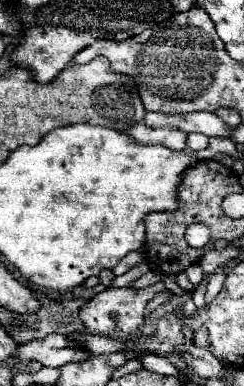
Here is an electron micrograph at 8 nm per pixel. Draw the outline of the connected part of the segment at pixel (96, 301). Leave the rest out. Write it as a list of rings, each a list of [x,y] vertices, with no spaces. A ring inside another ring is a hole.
[[[151,284],[147,288],[107,288],[99,294],[95,294],[91,300],[87,300],[81,308],[79,308],[79,320],[85,324],[87,330],[91,332],[99,332],[99,334],[111,334],[115,330],[131,336],[137,334],[143,326],[143,308],[147,306],[147,302],[159,292],[159,284]]]

